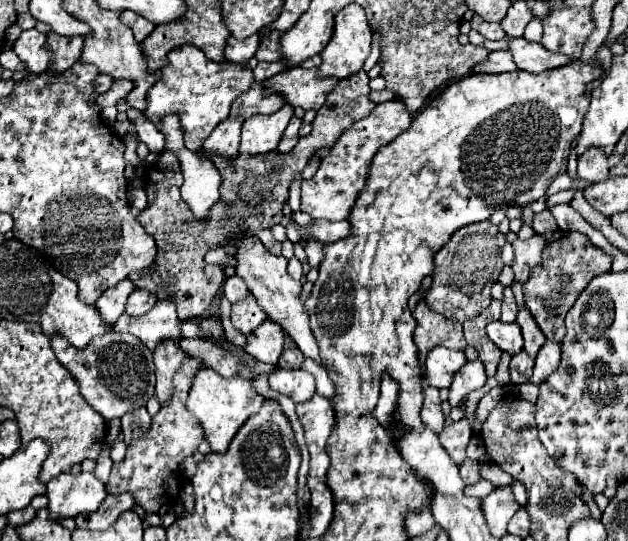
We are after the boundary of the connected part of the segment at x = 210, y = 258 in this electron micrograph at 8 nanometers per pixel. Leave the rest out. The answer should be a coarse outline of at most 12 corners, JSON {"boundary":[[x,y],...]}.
{"boundary":[[221,248],[209,250],[204,260],[209,264],[234,267],[236,260],[227,258]]}

